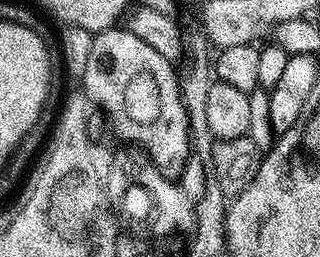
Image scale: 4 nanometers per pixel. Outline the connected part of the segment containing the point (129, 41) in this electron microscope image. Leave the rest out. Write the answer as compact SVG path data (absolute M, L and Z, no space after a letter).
M127 28L104 30L102 34L93 35L91 56L87 60L87 68L83 79L84 93L90 103L105 109L113 130L125 142L134 142L147 155L148 161L162 175L177 176L185 169L185 161L190 153L189 121L181 99L181 83L174 63L168 62L155 48L151 48L144 40L139 40Z

